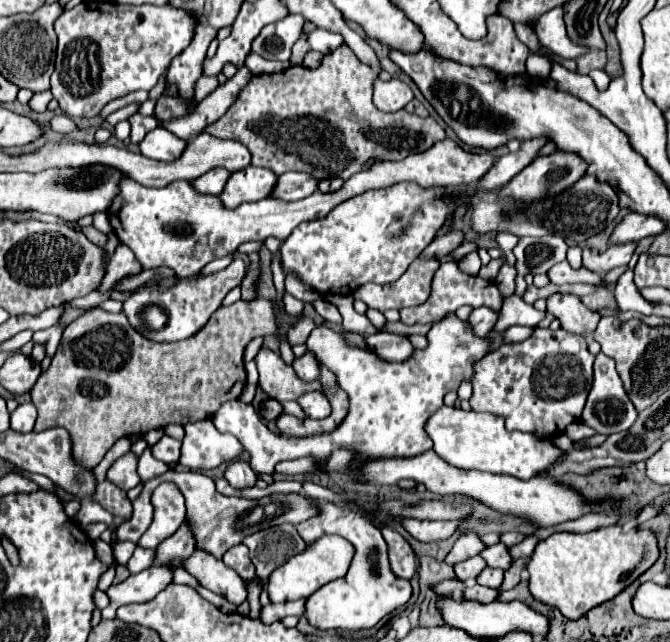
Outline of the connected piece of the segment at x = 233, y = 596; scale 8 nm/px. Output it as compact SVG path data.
M196 550L190 558L186 560L172 560L172 568L182 566L186 572L190 572L202 586L208 590L222 594L226 600L234 602L240 606L246 600L246 584L242 584L242 578L228 568L222 560L214 558L206 550Z

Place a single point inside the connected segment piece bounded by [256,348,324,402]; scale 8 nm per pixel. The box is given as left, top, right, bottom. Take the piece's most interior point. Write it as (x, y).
(278, 380)

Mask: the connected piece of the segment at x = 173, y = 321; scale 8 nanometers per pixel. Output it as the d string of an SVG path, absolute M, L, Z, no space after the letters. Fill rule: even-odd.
M234 258L232 264L220 272L214 272L214 274L196 274L196 276L190 276L190 278L178 278L176 284L166 290L166 292L160 292L158 286L160 286L160 278L154 278L148 282L146 288L140 288L136 290L126 302L124 302L124 314L128 316L130 324L134 330L138 330L142 336L146 336L148 340L154 340L154 342L178 342L178 340L184 340L188 336L194 336L206 322L208 318L222 306L222 300L224 296L240 286L242 278L246 274L246 266L242 262L242 258ZM152 306L158 306L162 308L162 312L166 314L166 324L158 330L152 330L148 328L146 324L146 318L144 318L144 312Z

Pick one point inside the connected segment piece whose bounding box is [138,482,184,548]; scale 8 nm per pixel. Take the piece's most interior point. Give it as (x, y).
(168, 503)

